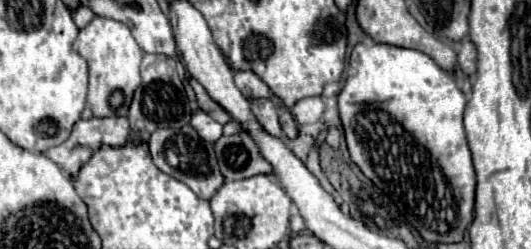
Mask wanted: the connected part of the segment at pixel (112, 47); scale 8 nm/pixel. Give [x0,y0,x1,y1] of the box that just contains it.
[73,16,143,118]

